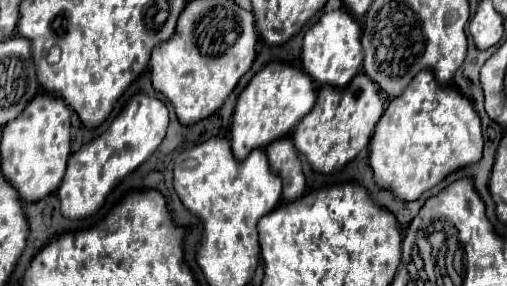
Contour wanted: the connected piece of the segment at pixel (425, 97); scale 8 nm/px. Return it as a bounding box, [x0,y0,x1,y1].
[369,69,483,201]

